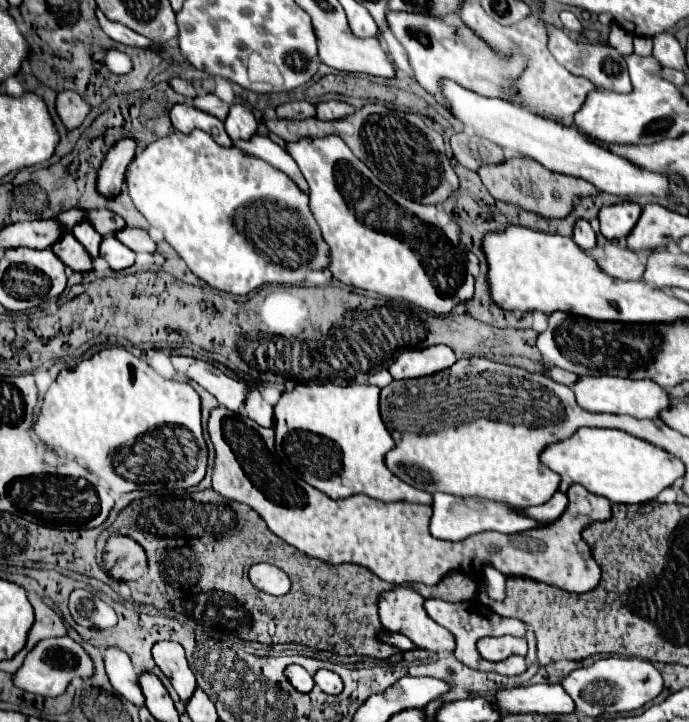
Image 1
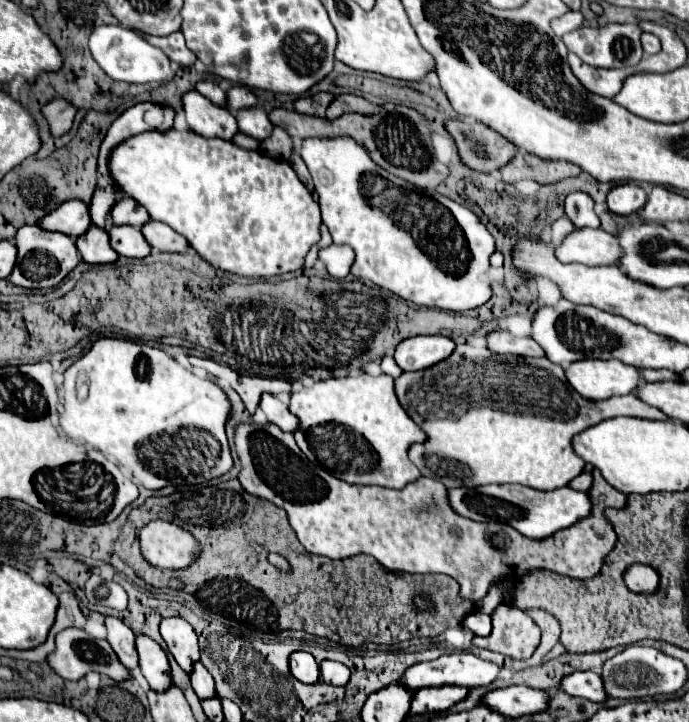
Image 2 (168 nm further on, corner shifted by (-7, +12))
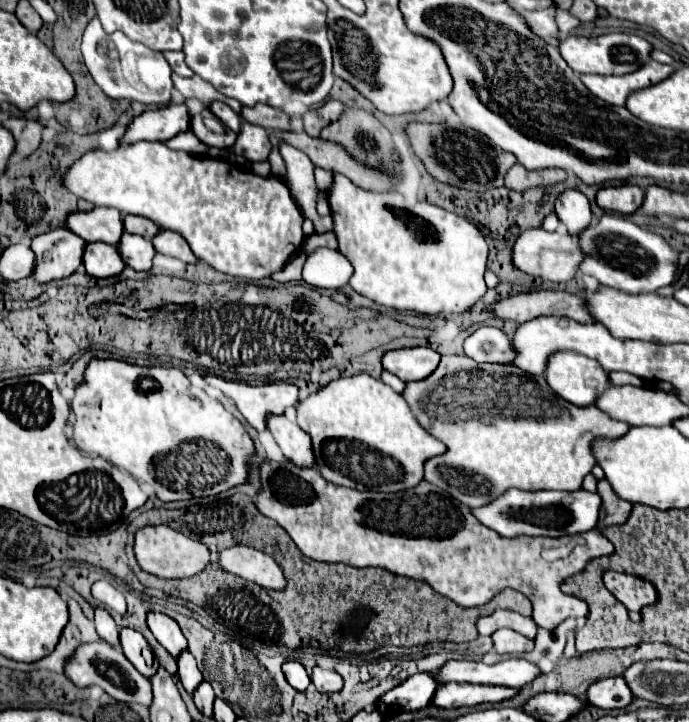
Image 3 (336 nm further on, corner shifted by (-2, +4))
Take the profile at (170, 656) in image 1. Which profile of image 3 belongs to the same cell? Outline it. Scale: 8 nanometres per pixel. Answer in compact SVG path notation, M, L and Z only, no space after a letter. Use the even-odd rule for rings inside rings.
M148 612L148 628L174 658L178 658L178 654L186 648L186 638L176 620L172 620L170 616L162 612Z

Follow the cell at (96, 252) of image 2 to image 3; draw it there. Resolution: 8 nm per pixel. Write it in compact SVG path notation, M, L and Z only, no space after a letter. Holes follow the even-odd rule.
M92 242L84 252L86 272L94 278L110 278L118 276L124 270L124 260L120 260L120 252L116 246L104 242Z

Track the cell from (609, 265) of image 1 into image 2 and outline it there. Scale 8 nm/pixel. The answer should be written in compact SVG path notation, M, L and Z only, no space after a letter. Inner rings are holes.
M577 228L555 250L555 256L561 262L579 262L585 266L617 264L621 260L621 244L617 244L615 234L605 230Z

